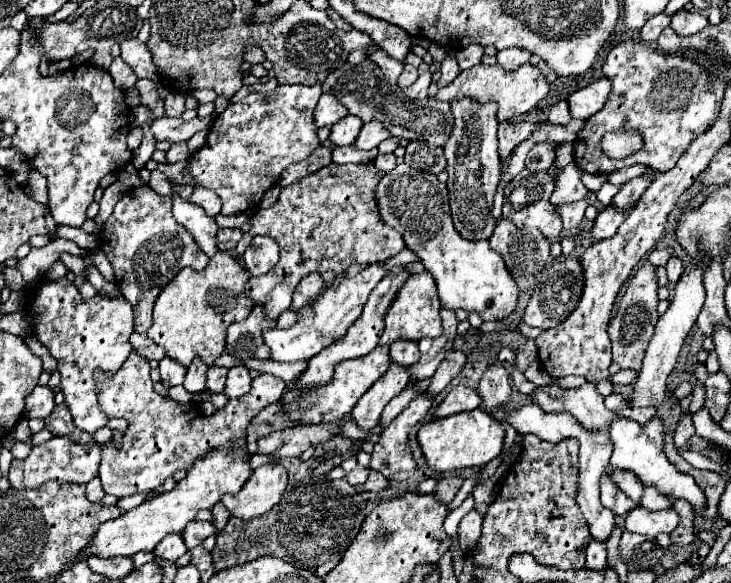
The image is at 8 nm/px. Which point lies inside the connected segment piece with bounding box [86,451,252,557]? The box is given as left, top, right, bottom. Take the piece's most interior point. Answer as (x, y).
(140, 529)

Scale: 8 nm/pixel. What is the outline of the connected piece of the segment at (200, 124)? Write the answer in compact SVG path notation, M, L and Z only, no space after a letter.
M158 117L150 123L150 129L154 133L156 141L170 141L170 143L178 143L178 141L188 141L194 133L208 129L212 117L206 119L192 119L192 121L184 121L184 119L170 119L170 117Z

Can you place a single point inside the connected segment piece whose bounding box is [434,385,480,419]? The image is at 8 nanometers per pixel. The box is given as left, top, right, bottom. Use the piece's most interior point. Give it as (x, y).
(461, 398)

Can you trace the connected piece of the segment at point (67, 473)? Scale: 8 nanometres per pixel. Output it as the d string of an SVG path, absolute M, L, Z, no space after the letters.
M54 435L50 441L32 447L30 455L24 461L14 459L8 479L14 489L38 489L46 481L58 481L58 483L78 483L84 485L90 479L98 475L98 465L100 465L100 445L80 445L74 443L70 437L58 437Z

